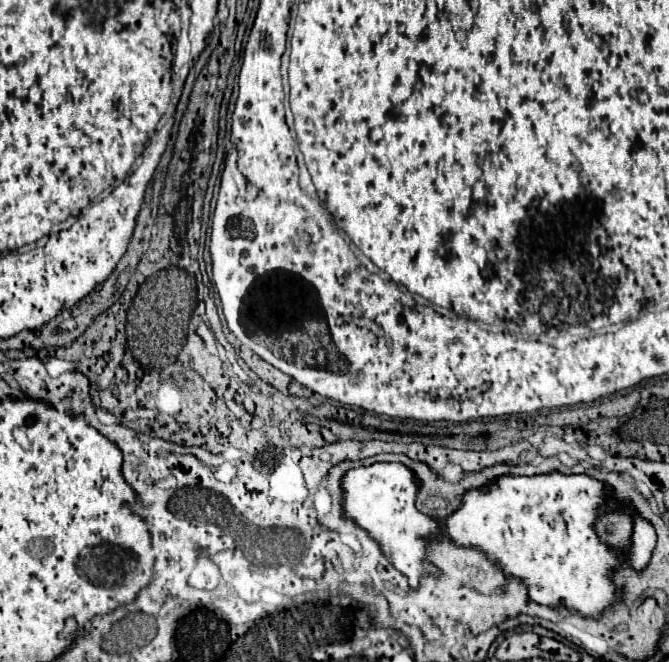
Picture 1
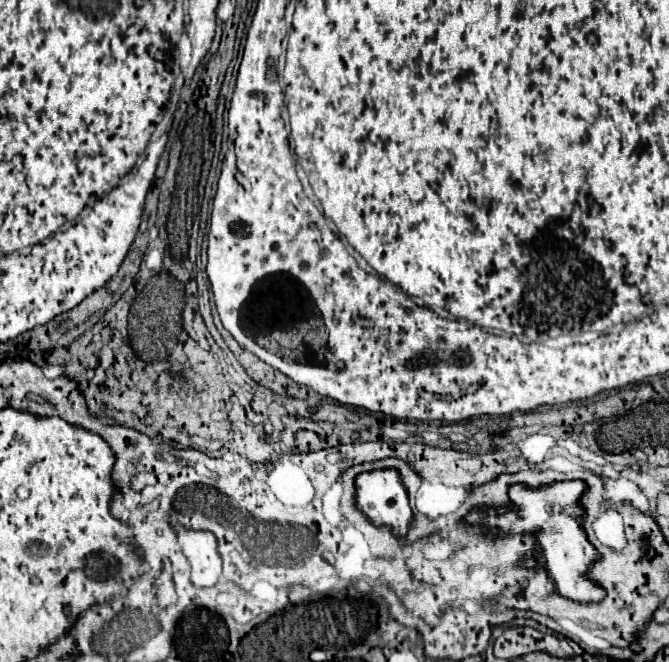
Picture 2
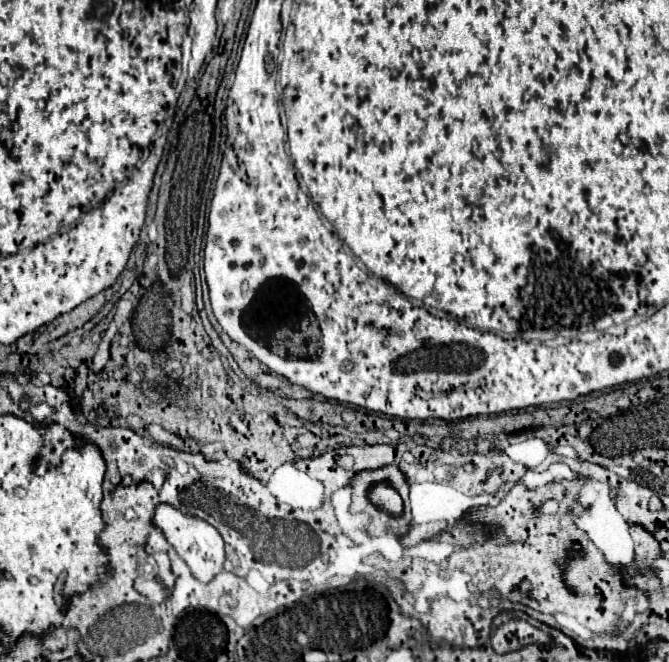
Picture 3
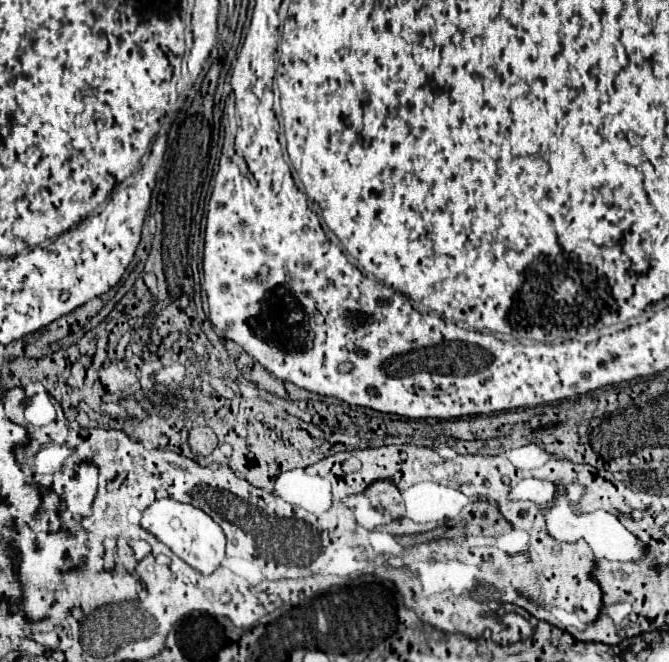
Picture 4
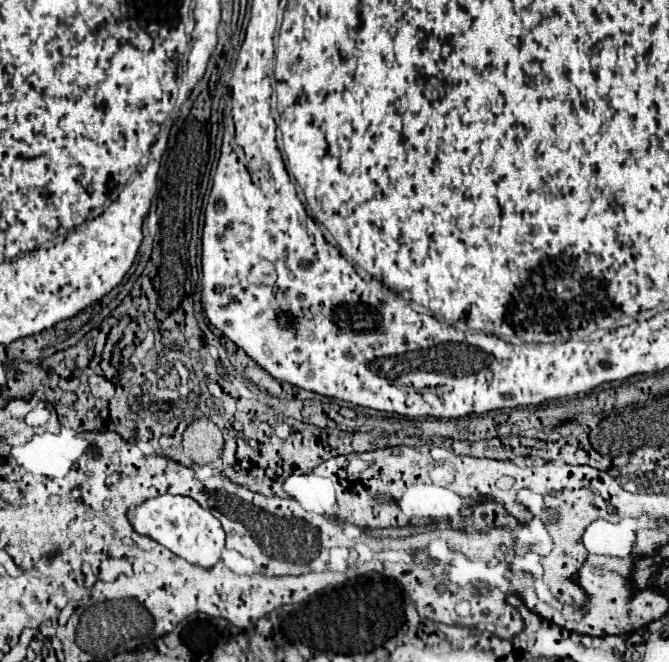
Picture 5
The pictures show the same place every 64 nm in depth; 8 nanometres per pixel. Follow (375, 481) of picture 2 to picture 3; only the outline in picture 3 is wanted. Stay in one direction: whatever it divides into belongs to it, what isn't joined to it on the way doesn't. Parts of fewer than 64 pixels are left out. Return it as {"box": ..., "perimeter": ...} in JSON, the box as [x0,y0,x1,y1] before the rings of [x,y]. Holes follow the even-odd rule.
{"box":[370,482,402,514],"perimeter":[[[386,482],[376,484],[370,490],[370,500],[380,508],[390,514],[402,514],[402,500],[394,488],[390,488]]]}

